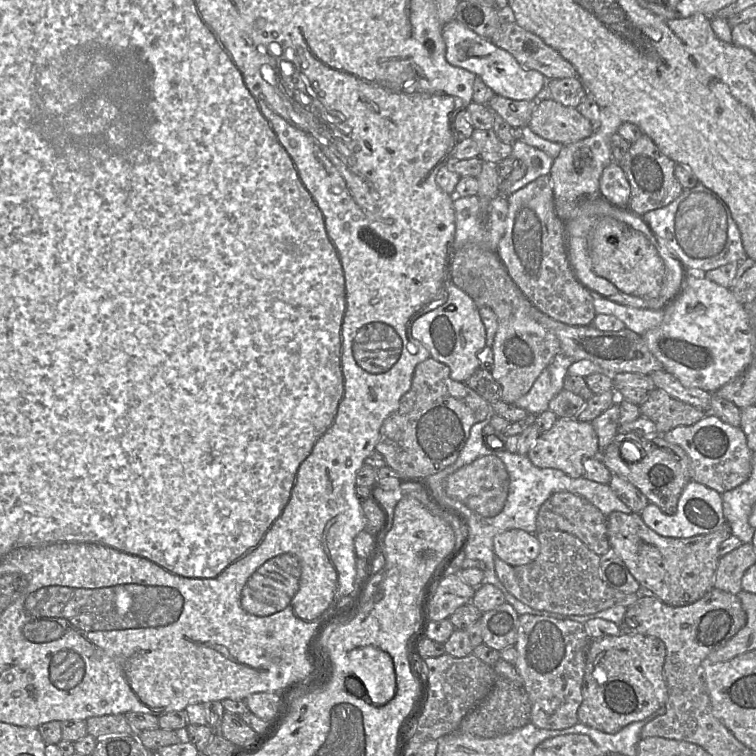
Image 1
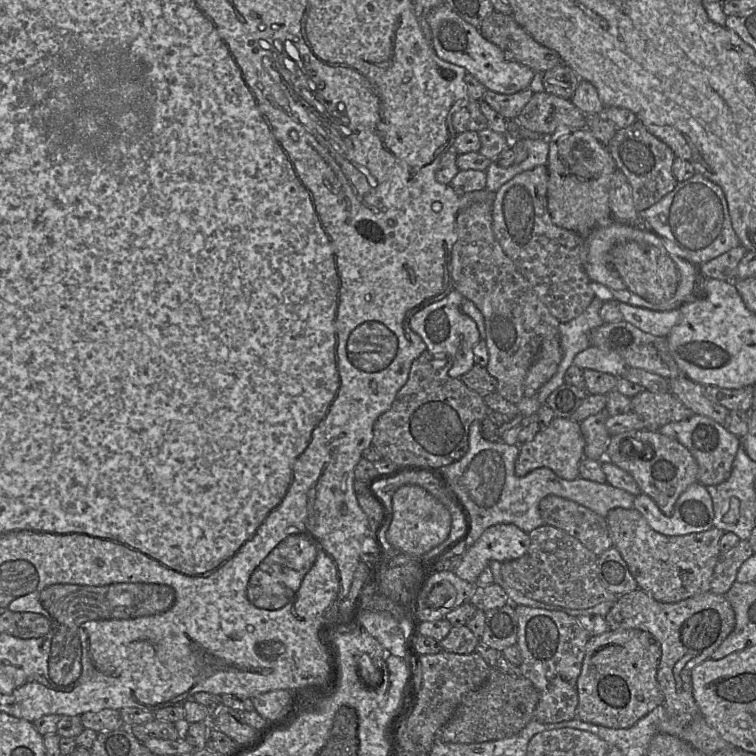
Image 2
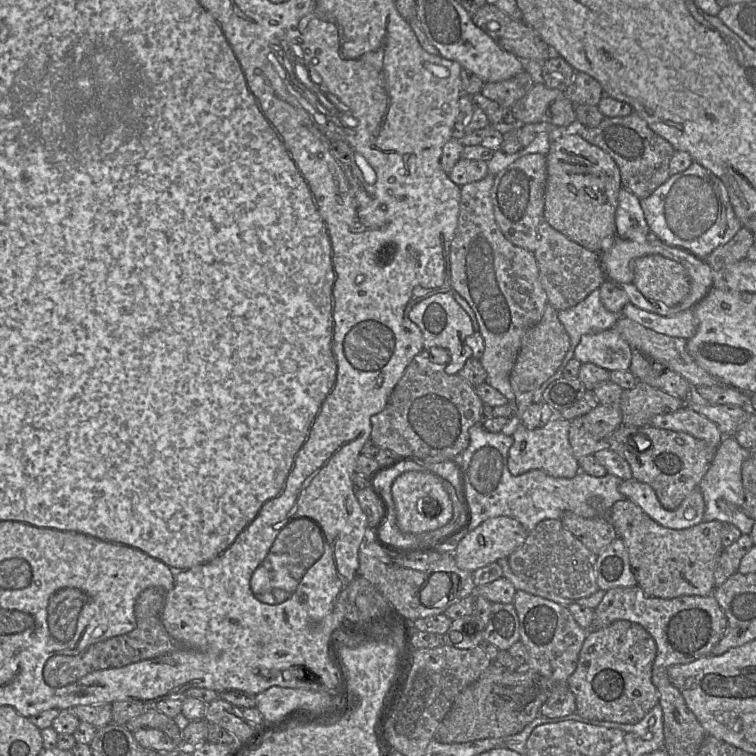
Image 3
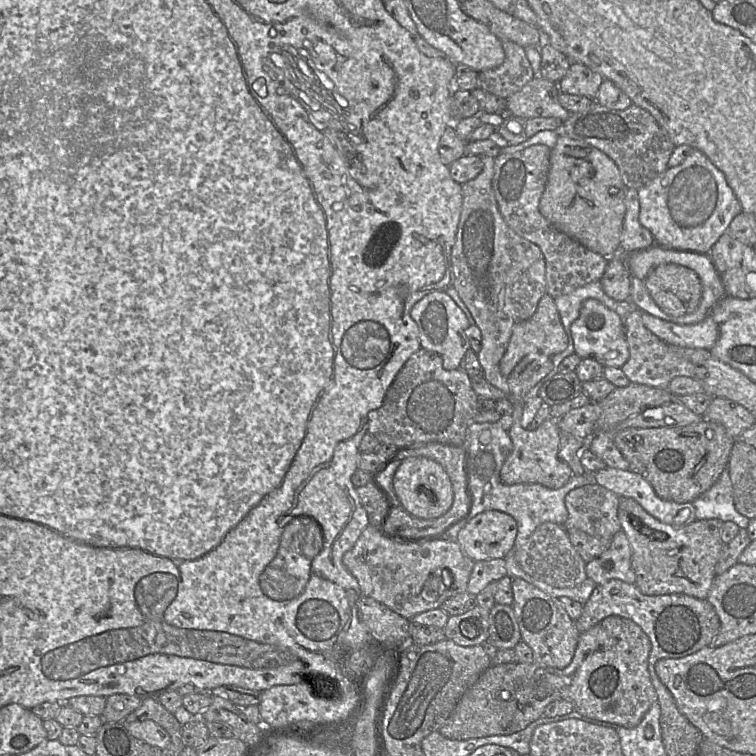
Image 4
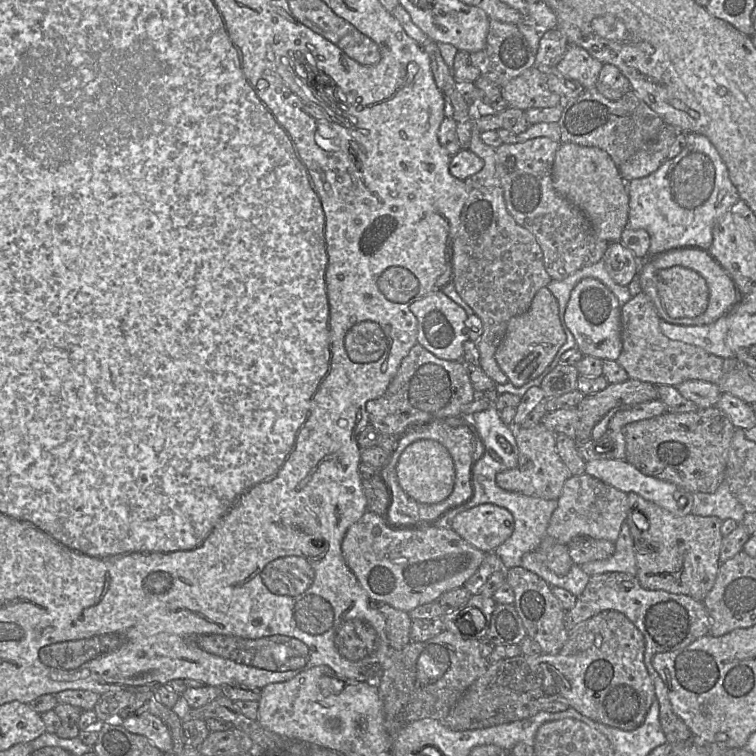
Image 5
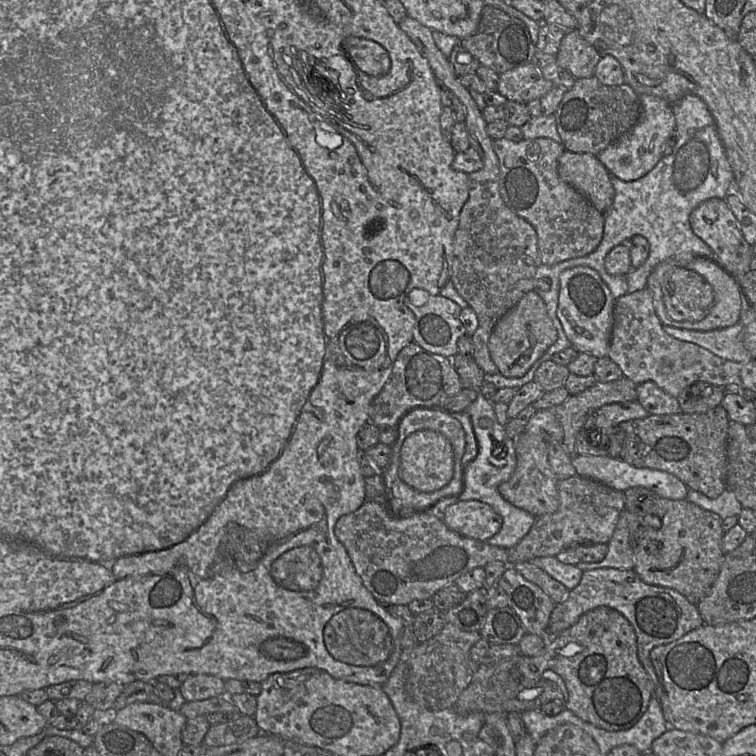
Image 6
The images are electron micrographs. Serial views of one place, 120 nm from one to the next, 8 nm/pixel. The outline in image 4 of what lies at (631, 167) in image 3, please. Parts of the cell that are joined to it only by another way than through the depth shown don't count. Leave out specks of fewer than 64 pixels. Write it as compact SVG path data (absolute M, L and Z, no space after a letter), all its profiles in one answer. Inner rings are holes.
M593 100L586 110L570 113L562 124L561 134L586 142L605 153L616 163L625 186L636 190L667 170L675 149L666 130L647 110L634 103L624 110L615 110Z

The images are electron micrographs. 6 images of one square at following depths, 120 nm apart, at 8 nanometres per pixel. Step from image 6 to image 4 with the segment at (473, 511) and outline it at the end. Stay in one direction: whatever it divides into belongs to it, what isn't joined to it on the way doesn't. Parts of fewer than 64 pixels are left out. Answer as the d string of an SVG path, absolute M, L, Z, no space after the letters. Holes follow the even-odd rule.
M498 510L481 512L467 521L456 541L476 561L505 558L512 553L518 533L516 520Z

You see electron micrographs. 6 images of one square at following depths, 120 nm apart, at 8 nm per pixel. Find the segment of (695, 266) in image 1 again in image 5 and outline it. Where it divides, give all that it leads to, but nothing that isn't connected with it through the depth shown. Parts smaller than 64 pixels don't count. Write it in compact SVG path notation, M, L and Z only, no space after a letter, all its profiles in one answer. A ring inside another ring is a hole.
M693 132L686 133L685 137L686 137L686 144L677 156L675 156L672 159L665 160L656 171L654 171L653 173L651 173L646 177L627 181L628 182L627 192L629 196L629 213L628 213L628 221L625 228L632 230L644 229L650 235L650 247L648 250L649 252L648 256L645 259L639 260L639 266L643 263L643 261L647 261L652 256L676 248L697 247L703 250L709 250L713 241L712 229L714 223L723 214L725 214L727 211L730 211L730 208L740 199L737 188L734 186L734 184L731 182L729 178L728 168L724 163L724 161L722 160L721 156L719 155L717 149L712 144L712 142L706 136Z

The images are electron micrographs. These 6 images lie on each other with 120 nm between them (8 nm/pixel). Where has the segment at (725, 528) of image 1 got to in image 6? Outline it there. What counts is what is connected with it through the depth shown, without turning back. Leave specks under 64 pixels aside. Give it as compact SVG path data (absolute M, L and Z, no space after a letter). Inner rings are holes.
M645 487L629 488L624 496L628 511L652 511L659 517L658 528L648 526L647 519L643 520L642 532L635 541L633 570L643 582L674 589L698 604L718 577L725 556L722 518L688 499L663 498Z

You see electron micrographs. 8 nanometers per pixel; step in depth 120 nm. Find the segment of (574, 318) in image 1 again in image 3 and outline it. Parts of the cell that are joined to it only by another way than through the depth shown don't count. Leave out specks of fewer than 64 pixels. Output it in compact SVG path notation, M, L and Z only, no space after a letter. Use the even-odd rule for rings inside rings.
M527 154L494 177L491 198L496 222L507 240L532 252L539 268L540 282L548 302L558 311L576 306L591 292L600 289L605 277L600 254L568 239L551 227L544 217L546 156Z

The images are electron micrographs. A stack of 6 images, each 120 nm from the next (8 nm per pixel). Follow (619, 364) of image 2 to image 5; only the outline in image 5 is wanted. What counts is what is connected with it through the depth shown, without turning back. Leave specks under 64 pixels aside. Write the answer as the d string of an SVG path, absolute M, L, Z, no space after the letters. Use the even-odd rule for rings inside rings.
M584 278L573 288L564 321L573 335L576 347L584 356L617 361L622 351L620 304L615 295L599 280Z

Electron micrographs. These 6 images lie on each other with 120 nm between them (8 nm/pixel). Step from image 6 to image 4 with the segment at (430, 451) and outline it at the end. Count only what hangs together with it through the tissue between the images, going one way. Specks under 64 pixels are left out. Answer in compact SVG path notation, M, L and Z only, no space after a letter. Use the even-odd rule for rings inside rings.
M422 456L407 457L401 462L393 477L393 489L402 507L423 519L444 515L454 500L452 483L445 469L435 460Z

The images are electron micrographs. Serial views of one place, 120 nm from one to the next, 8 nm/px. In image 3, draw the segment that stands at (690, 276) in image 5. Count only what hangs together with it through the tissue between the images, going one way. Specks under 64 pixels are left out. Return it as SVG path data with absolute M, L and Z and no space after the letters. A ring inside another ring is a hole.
M659 254L639 257L633 261L633 284L641 295L648 300L656 303L657 308L663 306L680 306L680 298L686 294L689 281L684 266L669 258Z

